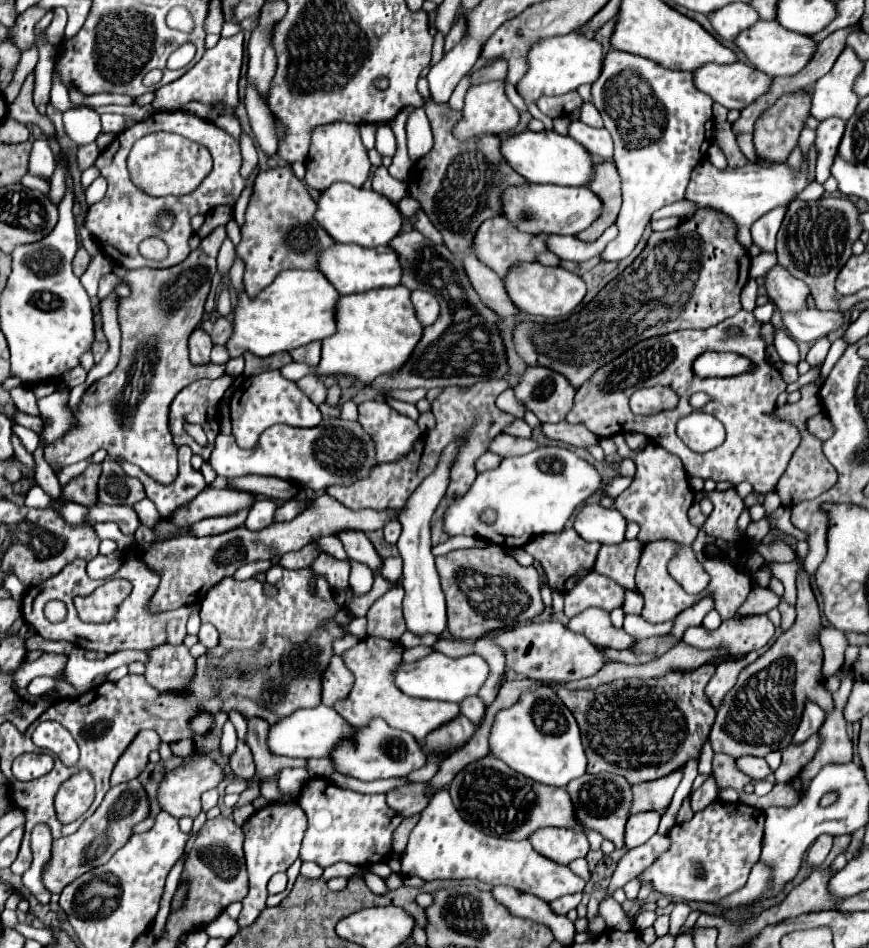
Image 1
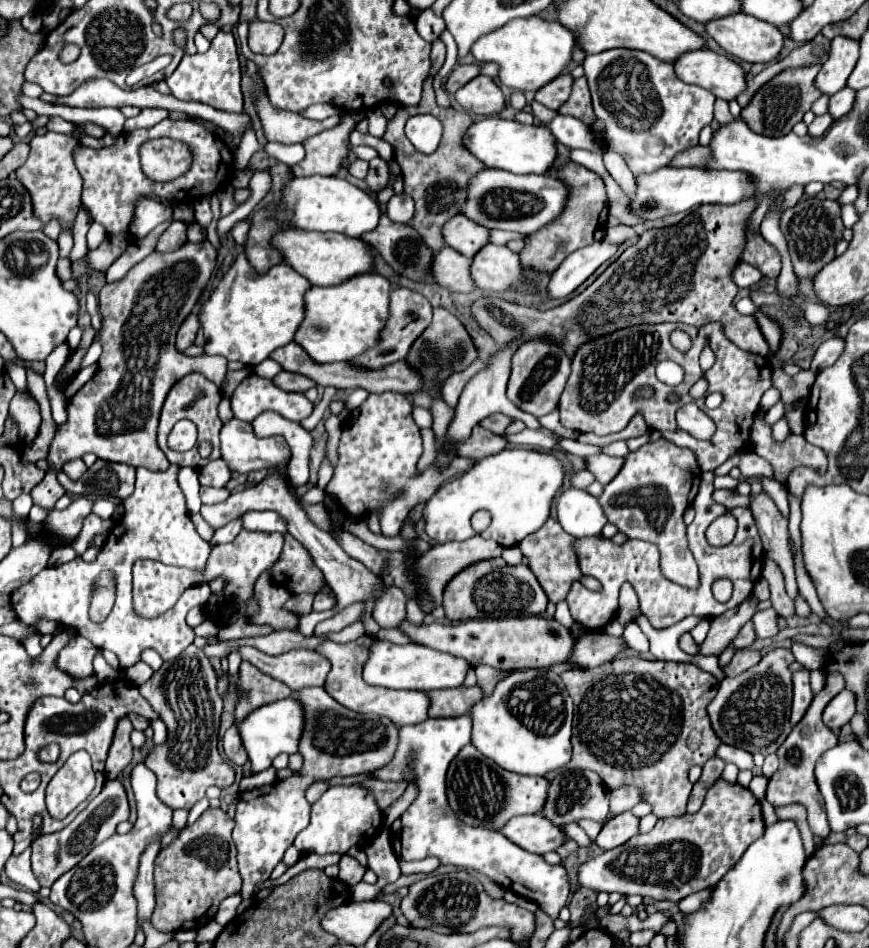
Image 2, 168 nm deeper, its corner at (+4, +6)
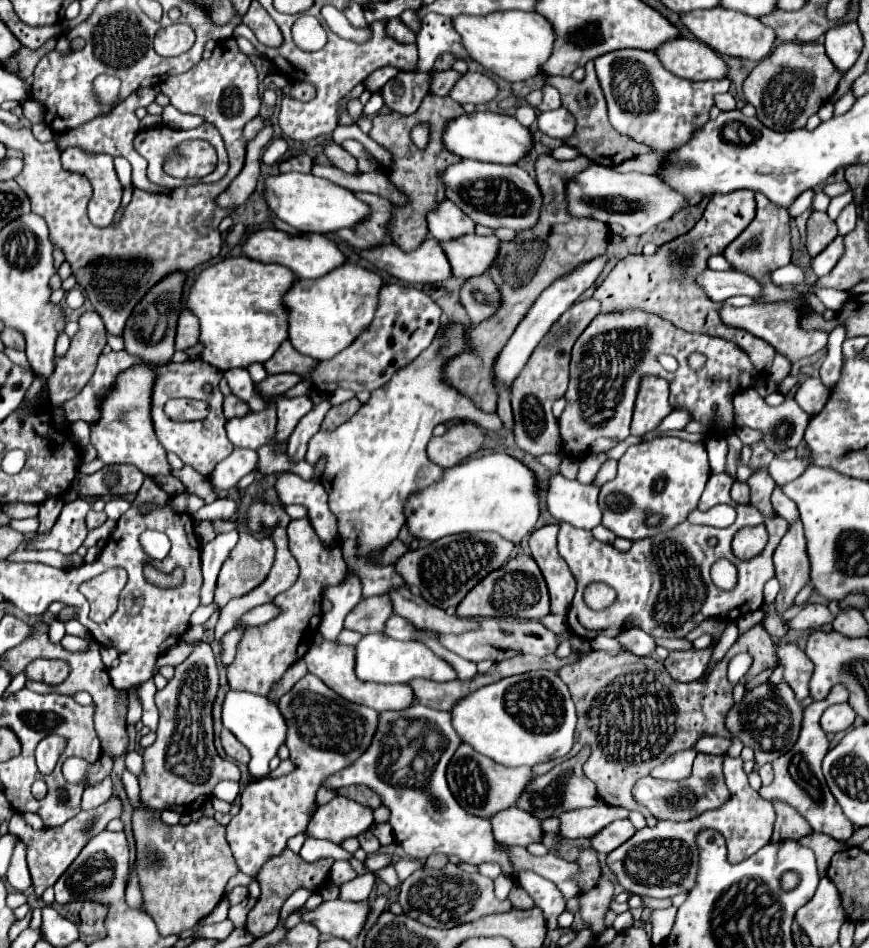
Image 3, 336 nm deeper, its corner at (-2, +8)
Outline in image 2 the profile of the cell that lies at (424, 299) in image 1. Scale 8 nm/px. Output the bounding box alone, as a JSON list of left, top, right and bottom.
[354,287,432,369]

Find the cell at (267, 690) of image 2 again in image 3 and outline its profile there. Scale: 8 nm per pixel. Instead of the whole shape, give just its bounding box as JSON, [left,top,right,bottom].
[226,519,348,695]

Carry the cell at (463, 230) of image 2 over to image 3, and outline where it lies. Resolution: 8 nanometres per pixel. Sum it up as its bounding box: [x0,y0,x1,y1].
[426,199,474,241]

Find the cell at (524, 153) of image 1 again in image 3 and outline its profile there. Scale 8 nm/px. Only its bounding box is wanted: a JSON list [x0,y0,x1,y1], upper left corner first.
[442,111,532,165]

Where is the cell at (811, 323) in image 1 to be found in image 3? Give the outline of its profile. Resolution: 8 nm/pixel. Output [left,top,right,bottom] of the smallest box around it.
[696,269,760,303]

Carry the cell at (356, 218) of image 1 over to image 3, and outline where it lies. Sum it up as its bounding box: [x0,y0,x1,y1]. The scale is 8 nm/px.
[262,173,370,233]

